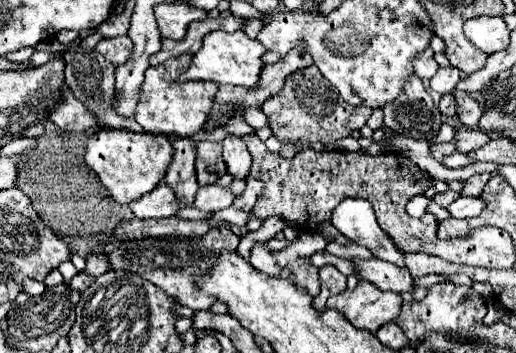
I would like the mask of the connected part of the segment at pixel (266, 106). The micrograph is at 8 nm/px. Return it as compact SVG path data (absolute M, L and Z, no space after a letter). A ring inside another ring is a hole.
M317 66L299 68L285 78L285 86L279 94L267 98L261 106L269 120L269 128L279 142L337 142L351 136L353 130L361 130L371 116L371 108L355 108L345 104L337 90L321 76Z

